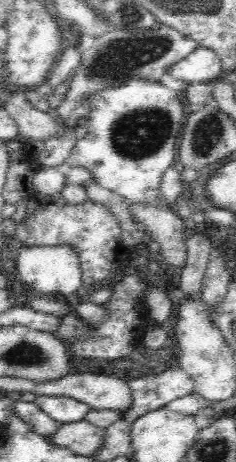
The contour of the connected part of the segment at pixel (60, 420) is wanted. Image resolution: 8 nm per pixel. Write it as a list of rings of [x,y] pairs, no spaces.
[[[37,396],[33,404],[40,407],[58,425],[78,422],[90,410],[88,405],[64,396]]]

